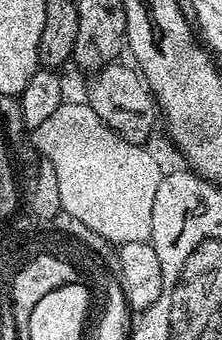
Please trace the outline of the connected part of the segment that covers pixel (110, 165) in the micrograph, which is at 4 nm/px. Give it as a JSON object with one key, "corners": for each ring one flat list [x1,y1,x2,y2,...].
{"corners":[[74,100,80,114,84,136,90,146,78,146,78,156,56,156,56,184,60,184,59,207,102,236,121,244,128,240,150,241,152,204,164,170,146,151,145,145,124,140,110,130,82,100]]}

